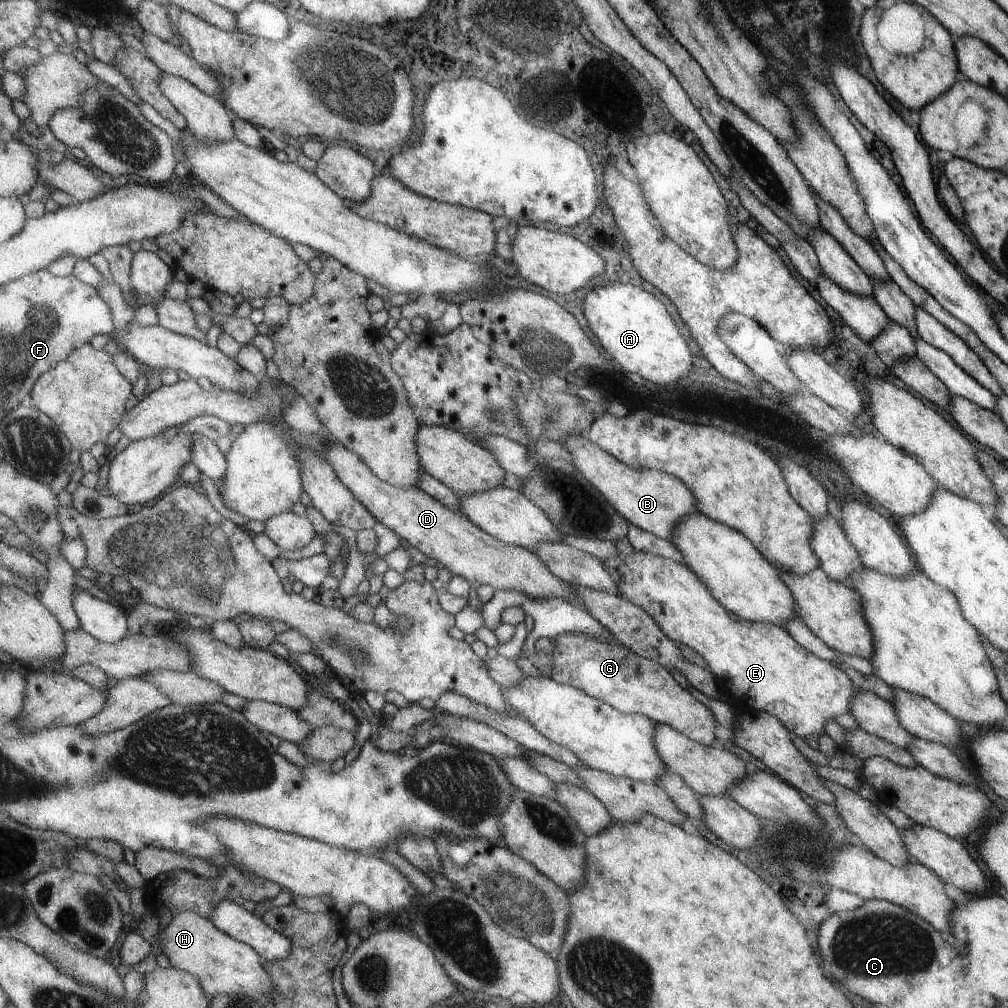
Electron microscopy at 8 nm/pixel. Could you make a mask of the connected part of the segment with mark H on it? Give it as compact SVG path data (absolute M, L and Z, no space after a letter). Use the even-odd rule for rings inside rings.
M181 911L157 934L159 951L178 969L186 970L202 982L202 989L213 1000L217 995L237 995L255 999L263 1006L278 986L266 969L266 960L250 944L241 942L217 928L199 913Z

